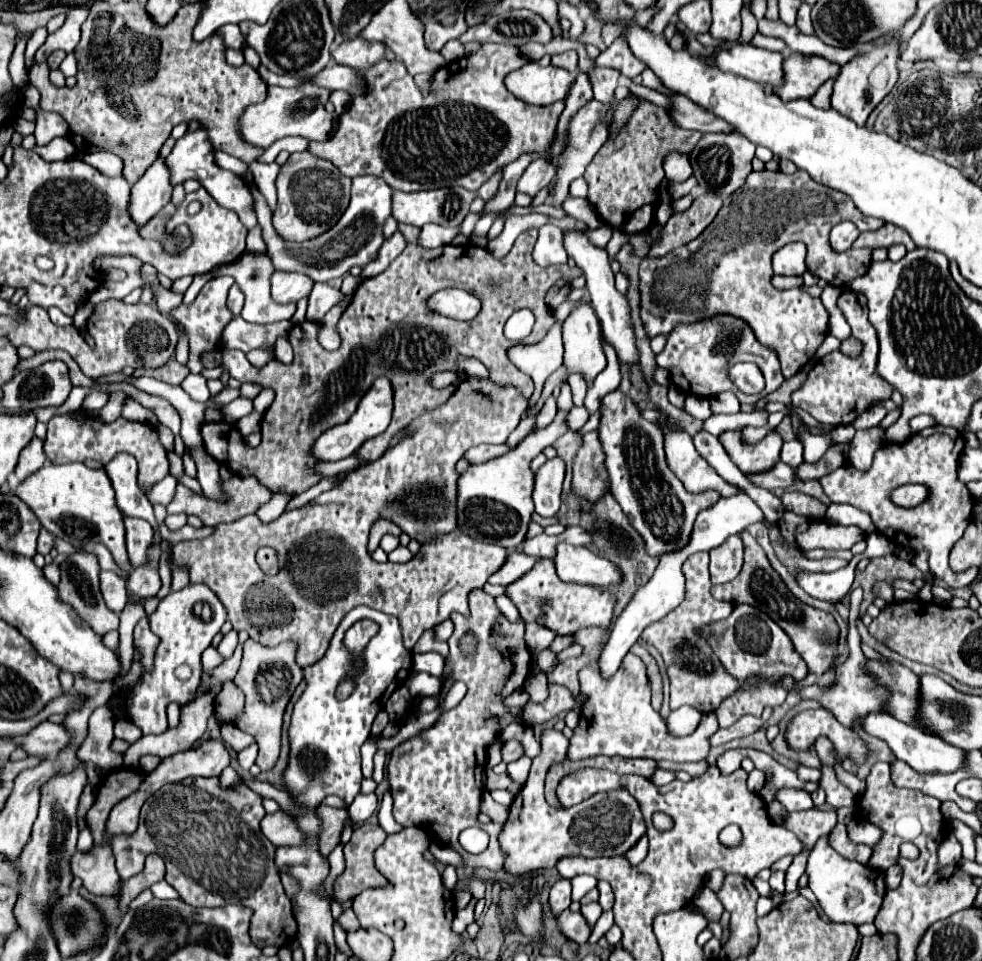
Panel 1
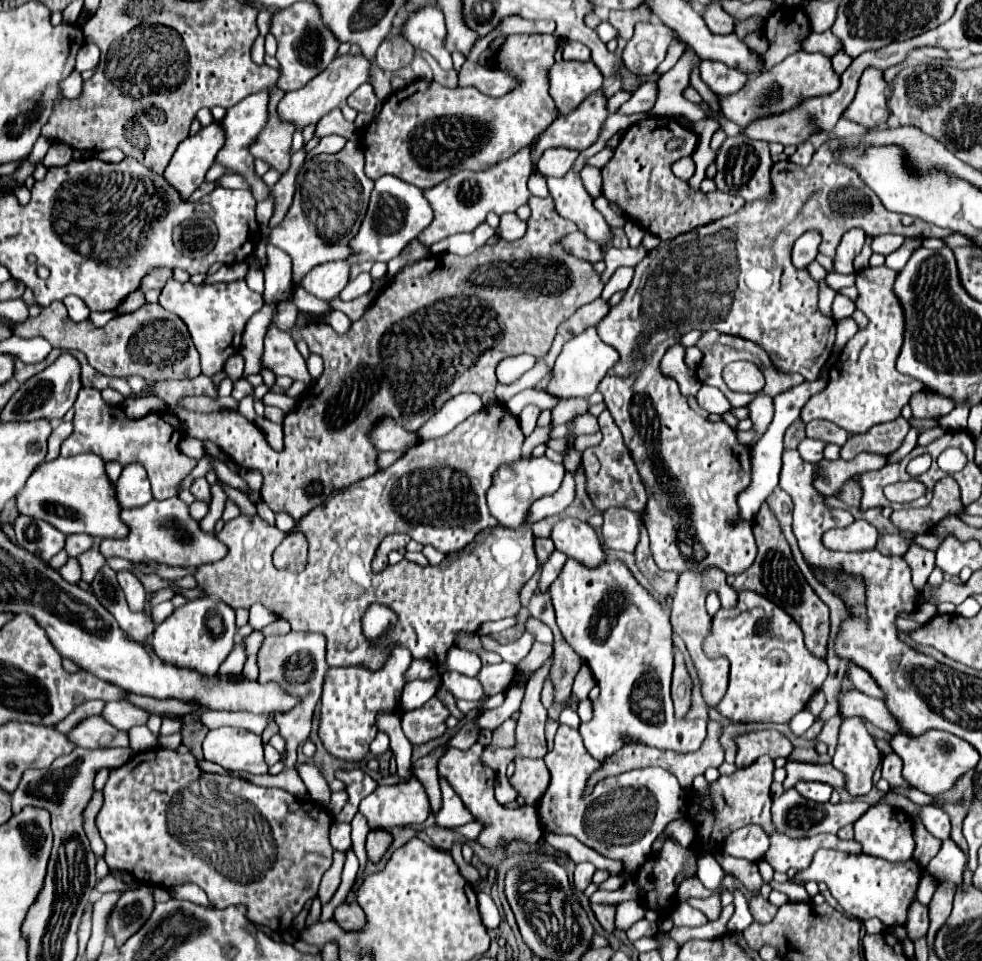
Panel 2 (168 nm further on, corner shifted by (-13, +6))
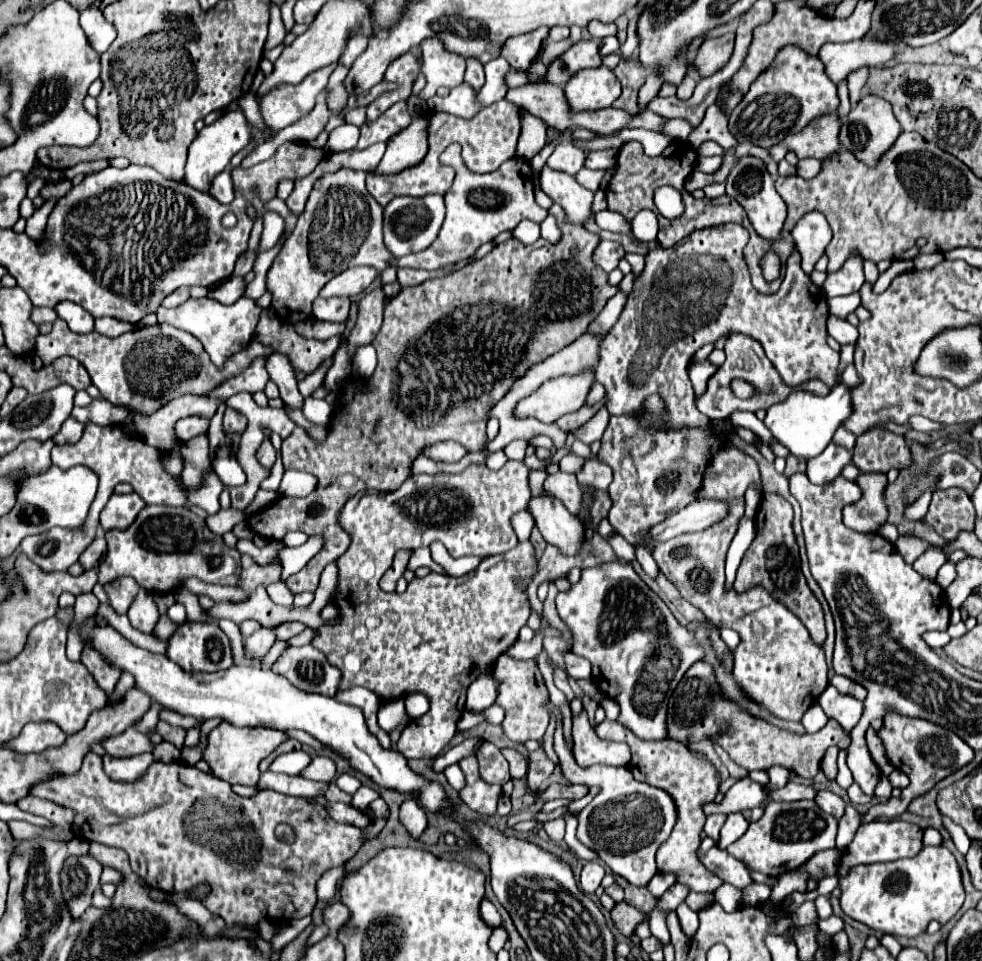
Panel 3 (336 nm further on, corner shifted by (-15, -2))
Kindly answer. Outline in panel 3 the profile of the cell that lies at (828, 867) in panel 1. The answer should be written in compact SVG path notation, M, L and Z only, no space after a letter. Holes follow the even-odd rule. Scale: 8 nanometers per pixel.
M924 846L914 858L888 864L860 864L838 876L844 914L892 936L920 936L930 920L946 924L964 902L964 886L956 858L944 846Z

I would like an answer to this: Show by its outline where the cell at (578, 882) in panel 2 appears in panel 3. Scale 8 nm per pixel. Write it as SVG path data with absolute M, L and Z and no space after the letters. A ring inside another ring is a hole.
M588 862L580 874L580 888L586 894L592 894L600 886L602 878L604 878L604 866L600 862Z

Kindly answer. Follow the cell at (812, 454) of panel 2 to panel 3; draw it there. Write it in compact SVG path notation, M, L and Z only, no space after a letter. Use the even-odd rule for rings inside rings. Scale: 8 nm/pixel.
M828 444L818 456L808 460L806 476L812 484L828 484L832 482L840 470L850 464L852 452L846 448L840 448L836 444Z

